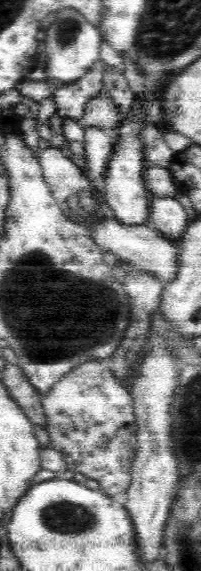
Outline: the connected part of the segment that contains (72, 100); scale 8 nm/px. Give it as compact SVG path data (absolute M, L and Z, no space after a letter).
M99 59L76 82L57 87L52 99L56 102L56 112L62 120L77 122L83 116L89 100L101 95L105 66L107 64Z

